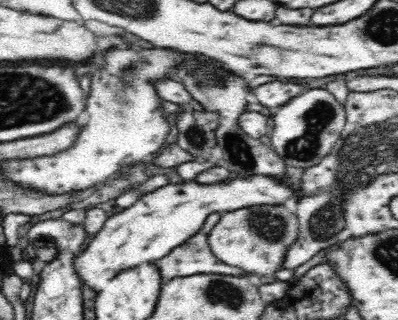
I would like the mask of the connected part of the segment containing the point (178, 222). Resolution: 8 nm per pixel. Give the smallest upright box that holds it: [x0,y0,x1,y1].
[75,176,296,292]

